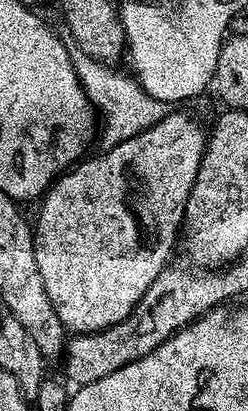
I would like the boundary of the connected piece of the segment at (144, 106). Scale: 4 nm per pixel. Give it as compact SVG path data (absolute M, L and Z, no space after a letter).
M77 55L73 58L73 66L77 72L77 78L81 81L83 91L89 96L90 103L103 122L99 129L99 141L101 137L102 146L108 147L123 143L127 139L147 131L147 127L159 123L165 117L166 102L157 101L151 95L147 95L141 90L141 86L137 84L136 80L116 73L113 70L116 68L110 67L106 62Z

